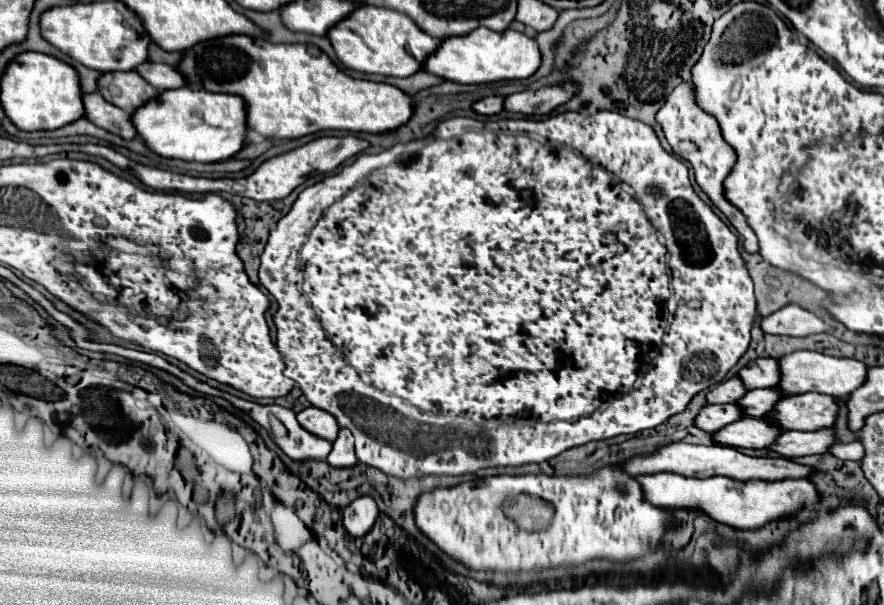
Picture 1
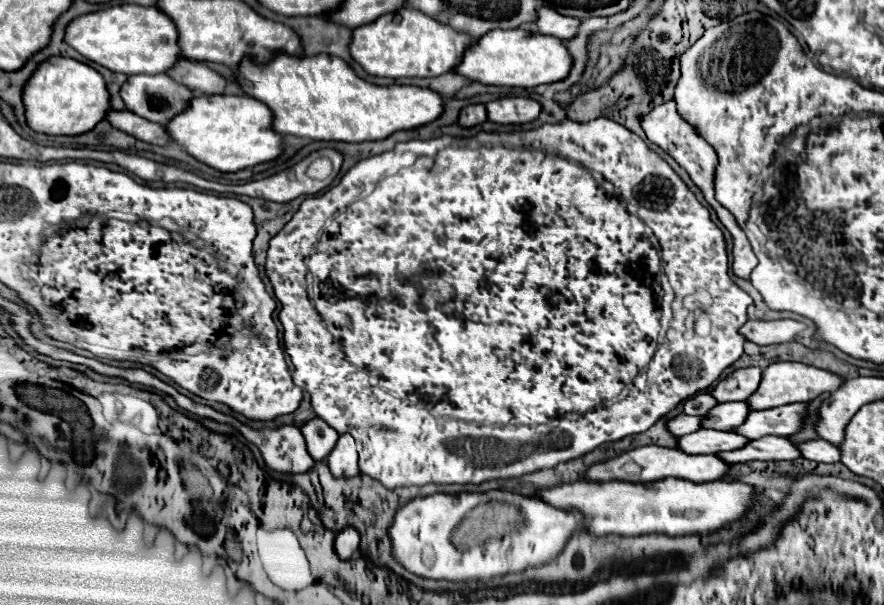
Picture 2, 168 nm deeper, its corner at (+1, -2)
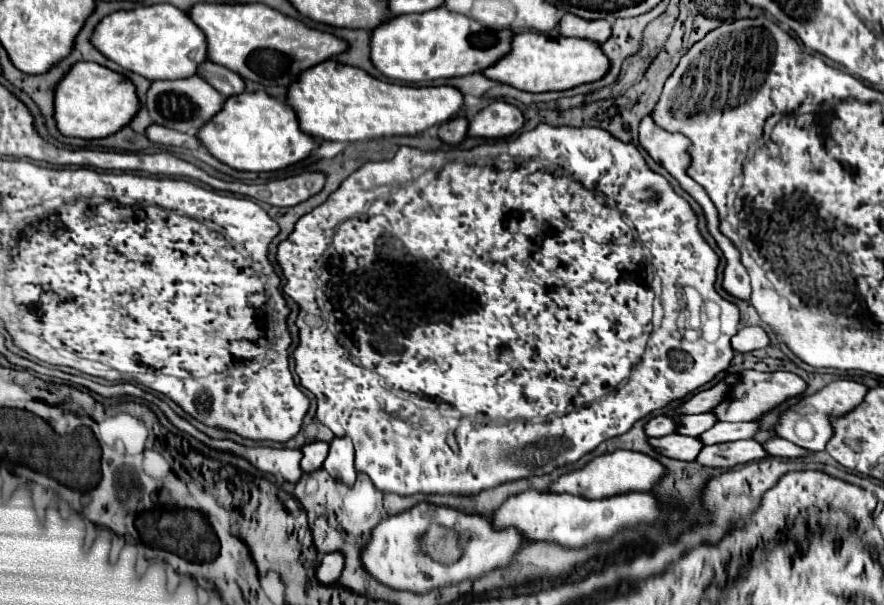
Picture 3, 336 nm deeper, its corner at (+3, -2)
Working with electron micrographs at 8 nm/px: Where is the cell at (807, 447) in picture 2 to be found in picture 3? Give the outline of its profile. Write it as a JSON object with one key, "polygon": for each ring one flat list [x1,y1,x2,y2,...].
{"polygon":[[772,439,772,441,766,441,764,447,768,449,770,455,774,457,788,457,788,459,796,459,796,457,806,457,806,455,814,455,812,451,800,447,800,445,794,445,790,441,784,441,784,439]]}

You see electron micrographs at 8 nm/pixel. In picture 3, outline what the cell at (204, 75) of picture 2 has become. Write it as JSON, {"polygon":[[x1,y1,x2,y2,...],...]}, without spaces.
{"polygon":[[206,61,198,67,198,77,202,77,206,83,210,83,224,97,232,97,232,95,238,95,244,91,244,79,238,73,222,67,222,65,210,63,210,61]]}

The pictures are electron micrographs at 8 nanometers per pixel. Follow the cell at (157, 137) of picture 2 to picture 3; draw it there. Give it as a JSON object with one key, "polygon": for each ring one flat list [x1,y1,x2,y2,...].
{"polygon":[[148,125,146,133,144,133,150,141,154,143,162,143,162,145,172,145,172,147,186,147,186,149,198,149,198,139,162,125]]}

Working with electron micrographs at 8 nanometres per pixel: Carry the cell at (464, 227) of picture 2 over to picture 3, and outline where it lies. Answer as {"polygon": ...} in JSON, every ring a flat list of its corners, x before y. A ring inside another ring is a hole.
{"polygon":[[542,123,536,129,518,135,514,141,485,142,470,150,456,148,450,153,440,153,440,157,436,153,434,159,432,153,428,155,430,157,418,159,416,149,410,151,410,147,400,147,392,161,364,163,346,177,322,205,298,219,294,231,278,245,276,253,276,261,286,277,284,293,300,307,296,319,300,341,292,353,300,385,316,395,318,421,334,435,348,435,352,439,356,449,356,471,366,473,376,489,396,495,474,495,508,481,552,473,556,467,574,463,582,455,594,451,602,441,630,431,636,421,686,397,730,367,730,361,734,359,730,339,738,333,740,311,732,301,718,295,714,287,720,257,702,237,698,217,690,203,680,197,660,173,654,173,646,165,646,159,636,145,624,143,604,129,570,129],[460,153,466,153,468,157,462,157],[502,153,520,159,502,161],[412,167,424,167,426,171,418,179,412,179],[624,213,638,231,624,221],[574,229,578,231,574,233],[642,243,654,255,656,265,656,279,652,279,650,285,646,279,648,259],[448,283,450,323,446,319],[656,315,663,315,658,323],[308,317,318,317,322,321,320,327,310,327,306,321]]}

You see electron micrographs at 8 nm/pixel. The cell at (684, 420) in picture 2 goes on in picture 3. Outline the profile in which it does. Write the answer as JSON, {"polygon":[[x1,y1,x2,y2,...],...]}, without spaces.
{"polygon":[[670,415,652,417,652,419,646,423,646,433,648,433,650,437,670,435,670,433,674,433,674,429,676,429,676,419,670,417]]}

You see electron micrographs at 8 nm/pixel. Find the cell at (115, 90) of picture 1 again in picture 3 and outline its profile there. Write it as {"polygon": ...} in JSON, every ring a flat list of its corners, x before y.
{"polygon":[[184,77,184,79,174,79,174,81,152,81,148,91,146,91,146,109,156,125,170,127,174,131,190,133,194,135,198,131,198,125,206,121,206,117,212,117,220,107,222,107,224,97,210,87,206,81,200,77]]}

